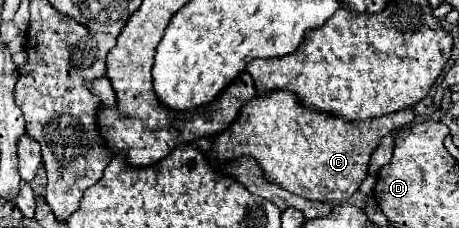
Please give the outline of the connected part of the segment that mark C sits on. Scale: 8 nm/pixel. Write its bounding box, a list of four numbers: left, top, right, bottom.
[214,89,414,205]

